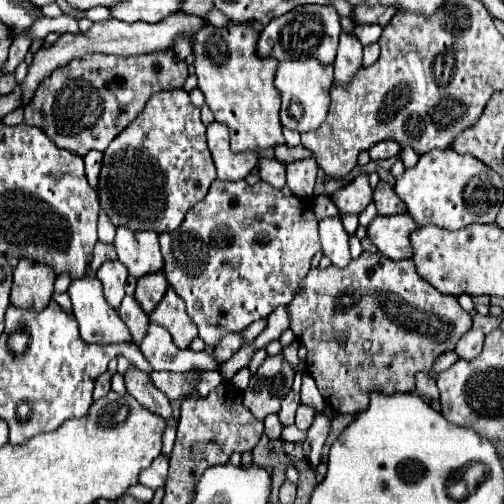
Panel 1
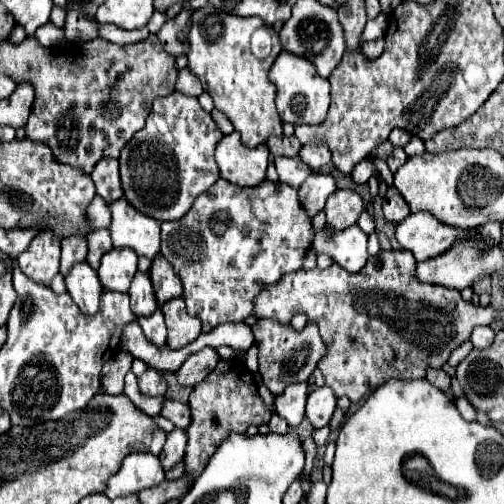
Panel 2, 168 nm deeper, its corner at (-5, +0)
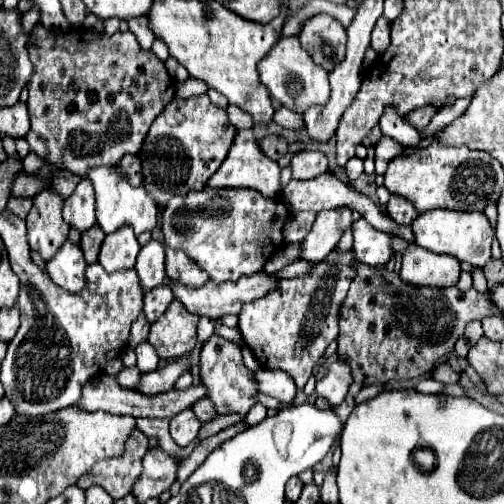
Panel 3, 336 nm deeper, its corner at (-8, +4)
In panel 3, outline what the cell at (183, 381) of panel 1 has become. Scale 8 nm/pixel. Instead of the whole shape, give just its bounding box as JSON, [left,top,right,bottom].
[116,368,140,388]

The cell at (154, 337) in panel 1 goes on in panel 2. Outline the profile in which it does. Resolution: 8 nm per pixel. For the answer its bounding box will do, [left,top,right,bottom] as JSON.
[139,306,167,346]

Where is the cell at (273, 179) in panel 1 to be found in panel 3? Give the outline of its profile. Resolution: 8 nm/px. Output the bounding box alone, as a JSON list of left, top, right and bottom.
[290,150,328,180]

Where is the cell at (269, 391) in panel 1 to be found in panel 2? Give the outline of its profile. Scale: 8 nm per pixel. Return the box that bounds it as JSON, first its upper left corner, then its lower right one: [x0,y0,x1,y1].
[251,318,327,396]

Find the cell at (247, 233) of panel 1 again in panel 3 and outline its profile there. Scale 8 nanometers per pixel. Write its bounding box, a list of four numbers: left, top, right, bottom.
[162,188,288,282]

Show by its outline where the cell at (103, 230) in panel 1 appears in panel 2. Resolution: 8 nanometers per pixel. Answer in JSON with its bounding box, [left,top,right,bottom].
[85,194,109,230]

